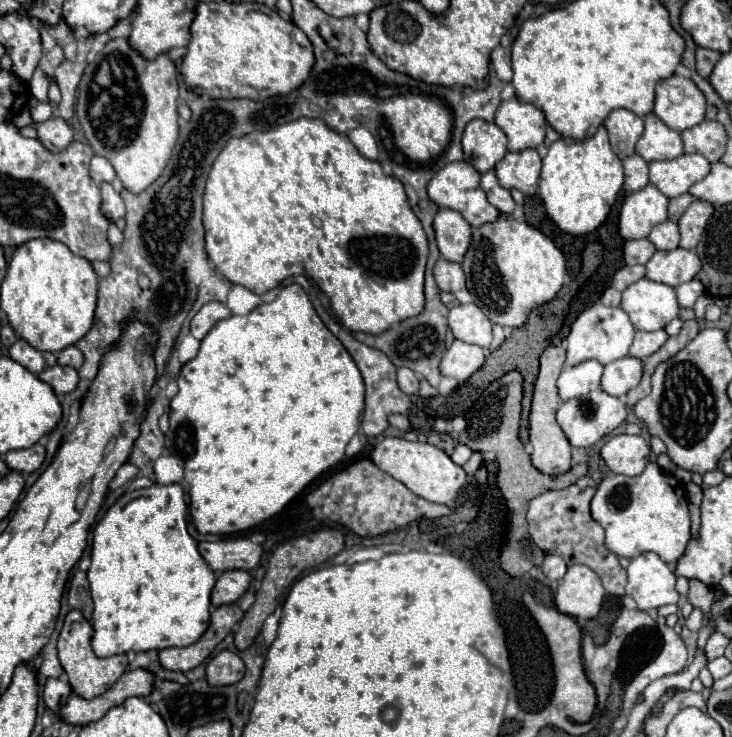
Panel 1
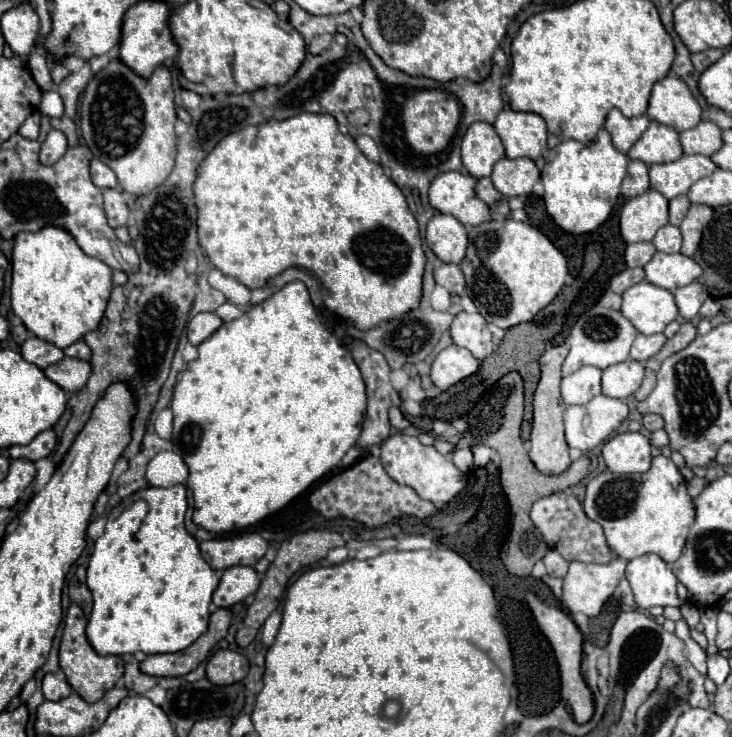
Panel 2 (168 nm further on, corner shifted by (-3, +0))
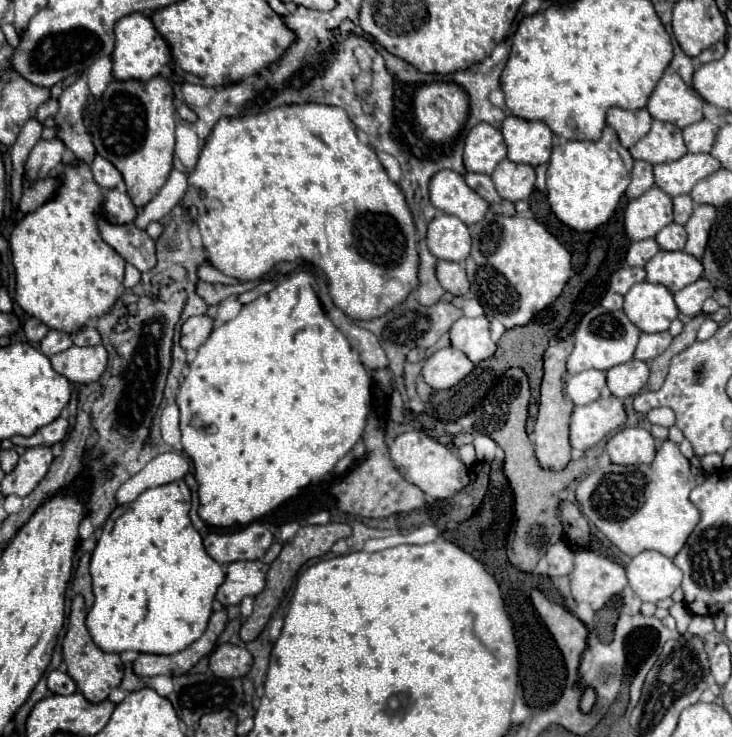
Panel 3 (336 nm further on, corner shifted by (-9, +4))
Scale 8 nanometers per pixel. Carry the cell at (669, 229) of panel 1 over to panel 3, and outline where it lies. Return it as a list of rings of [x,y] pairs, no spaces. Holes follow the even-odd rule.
[[[668,224],[656,234],[656,242],[662,250],[682,250],[686,244],[686,230],[680,224]]]

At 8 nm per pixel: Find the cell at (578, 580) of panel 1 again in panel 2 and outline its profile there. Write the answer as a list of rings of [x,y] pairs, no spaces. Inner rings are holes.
[[[616,558],[610,564],[572,562],[564,578],[562,604],[572,612],[598,616],[604,602],[612,596],[618,580],[624,576],[626,560]]]

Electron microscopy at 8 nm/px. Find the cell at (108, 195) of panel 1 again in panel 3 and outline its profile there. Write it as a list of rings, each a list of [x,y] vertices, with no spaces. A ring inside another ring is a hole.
[[[112,188],[106,190],[106,200],[104,200],[104,218],[110,224],[130,224],[136,218],[136,206],[132,204],[130,196]]]

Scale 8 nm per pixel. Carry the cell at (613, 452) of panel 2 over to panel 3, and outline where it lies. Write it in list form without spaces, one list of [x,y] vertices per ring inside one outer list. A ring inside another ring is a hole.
[[[622,428],[606,442],[606,452],[614,464],[650,464],[656,442],[644,428]]]

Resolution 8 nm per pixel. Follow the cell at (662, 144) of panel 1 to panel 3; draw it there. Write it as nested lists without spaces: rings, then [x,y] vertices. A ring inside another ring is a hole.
[[[654,120],[650,132],[630,148],[630,156],[634,160],[644,160],[652,166],[674,162],[686,152],[688,150],[682,140],[682,130],[676,128],[674,124],[660,120]]]

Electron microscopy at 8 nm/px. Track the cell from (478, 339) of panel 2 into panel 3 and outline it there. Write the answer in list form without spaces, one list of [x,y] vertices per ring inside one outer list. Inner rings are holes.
[[[460,318],[450,328],[452,348],[464,352],[474,364],[490,358],[496,350],[496,344],[490,338],[488,318]]]

